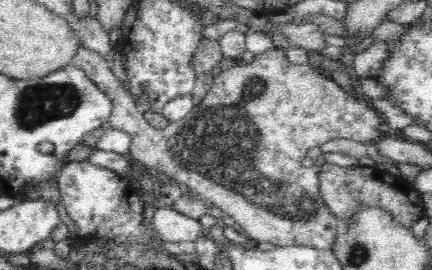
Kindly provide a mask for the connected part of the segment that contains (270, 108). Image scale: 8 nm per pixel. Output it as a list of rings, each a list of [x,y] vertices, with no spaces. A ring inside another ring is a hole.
[[[81,45],[74,55],[73,64],[79,66],[79,68],[86,73],[86,76],[90,78],[103,93],[106,93],[107,97],[110,97],[111,115],[109,116],[108,123],[110,123],[111,128],[125,131],[125,133],[129,134],[131,146],[126,156],[130,161],[135,160],[137,163],[145,165],[145,167],[151,170],[153,176],[157,171],[177,181],[177,183],[185,184],[188,189],[197,191],[198,197],[210,203],[211,206],[214,205],[221,208],[225,216],[233,217],[236,223],[245,229],[245,235],[249,235],[250,242],[253,245],[259,242],[267,242],[275,246],[314,246],[315,249],[332,251],[332,245],[336,240],[335,233],[337,233],[338,219],[335,217],[335,214],[332,214],[330,209],[327,208],[325,202],[323,202],[323,198],[319,197],[319,179],[317,179],[317,175],[315,175],[315,173],[307,173],[307,169],[303,169],[301,161],[303,161],[303,158],[307,155],[308,150],[315,147],[319,148],[323,144],[331,141],[331,139],[351,139],[365,145],[370,144],[374,139],[379,139],[379,137],[381,137],[379,126],[384,122],[384,116],[381,113],[377,113],[374,108],[367,107],[366,102],[359,103],[359,100],[353,99],[353,95],[350,92],[341,89],[340,85],[334,80],[321,75],[321,73],[311,67],[308,62],[300,65],[291,64],[290,61],[287,61],[286,54],[283,53],[283,50],[278,50],[274,47],[272,50],[267,50],[265,53],[256,55],[249,64],[239,63],[239,65],[231,66],[225,71],[218,71],[217,76],[214,76],[213,85],[208,89],[203,101],[200,101],[199,105],[194,106],[187,117],[179,121],[168,123],[166,128],[159,129],[147,123],[143,111],[139,111],[135,106],[135,99],[130,94],[130,90],[123,88],[121,82],[117,80],[105,56]]]

